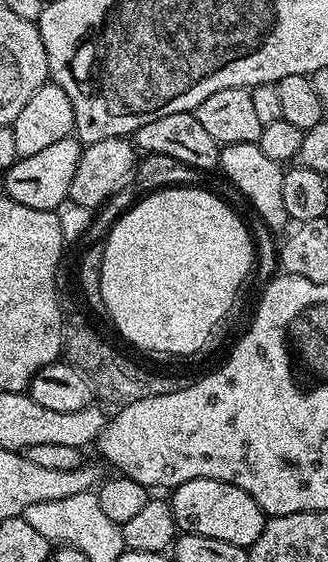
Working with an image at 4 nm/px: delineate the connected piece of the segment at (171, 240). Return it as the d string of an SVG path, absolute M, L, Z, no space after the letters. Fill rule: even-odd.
M183 185L181 187L168 187L160 191L147 194L139 198L131 206L129 211L125 211L110 228L102 249L102 268L100 269L100 293L102 294L102 307L110 314L110 319L114 322L114 327L123 335L130 339L134 347L155 347L162 355L190 355L194 347L202 343L210 335L210 330L218 321L218 315L226 311L234 301L234 291L242 287L242 275L250 271L250 231L242 224L242 219L221 199L218 195L213 195L210 191L201 191L198 185Z

